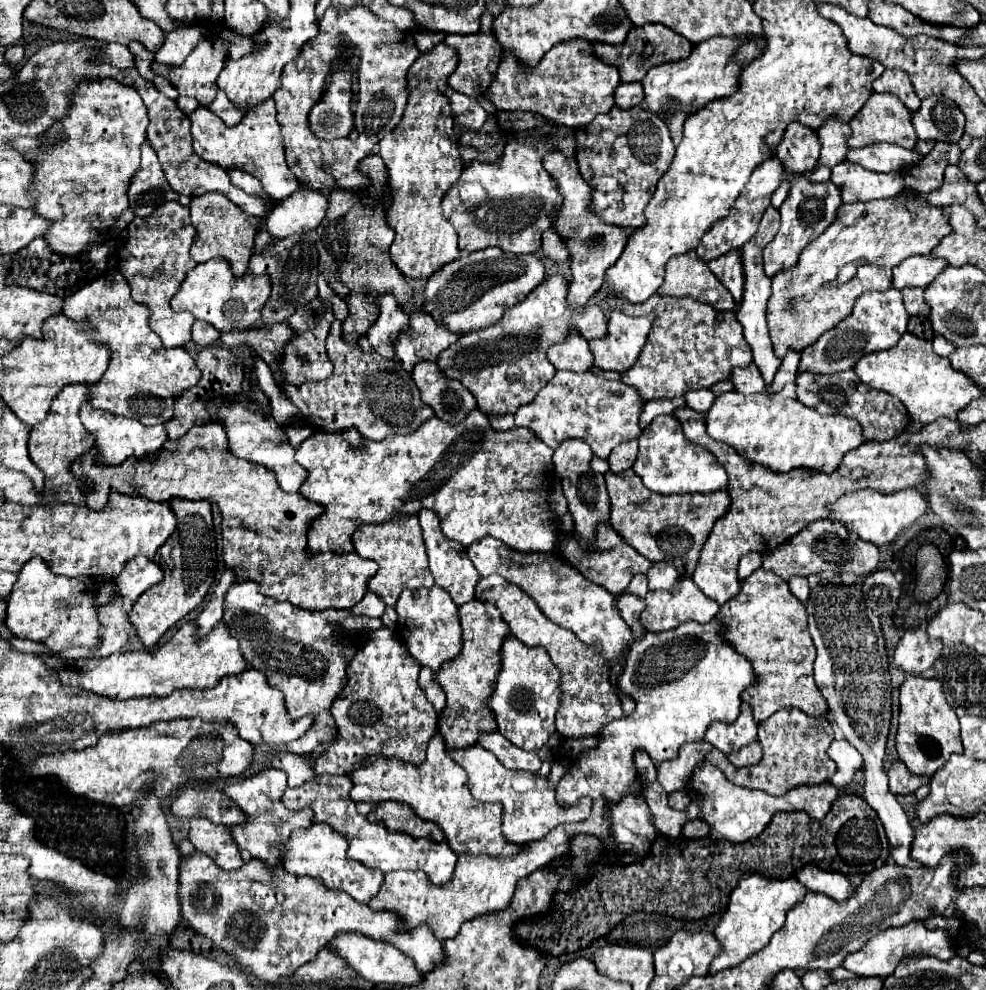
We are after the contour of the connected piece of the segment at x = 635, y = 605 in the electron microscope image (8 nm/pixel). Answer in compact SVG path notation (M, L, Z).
M624 593L624 595L620 595L620 599L616 599L616 609L622 615L622 619L632 627L634 635L640 637L644 633L642 625L640 625L640 613L644 611L644 599Z

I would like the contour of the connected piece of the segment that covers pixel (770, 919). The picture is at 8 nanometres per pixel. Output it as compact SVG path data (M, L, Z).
M750 875L738 883L738 887L732 891L728 907L720 919L720 923L714 929L714 937L720 941L722 951L716 955L716 959L710 965L710 973L718 973L728 967L736 967L748 955L768 945L770 937L784 925L786 911L798 903L806 893L806 887L796 883L794 877L786 881L776 879L764 879L762 875Z

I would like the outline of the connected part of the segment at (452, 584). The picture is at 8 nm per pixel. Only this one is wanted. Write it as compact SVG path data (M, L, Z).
M424 509L424 511L420 511L418 519L420 519L422 533L424 533L424 545L426 545L426 553L430 559L430 573L434 577L434 583L438 587L446 589L456 605L464 605L464 603L472 601L474 599L474 585L478 583L480 575L474 569L472 561L468 559L466 547L460 543L452 543L450 539L444 539L444 533L440 531L440 519L434 511Z

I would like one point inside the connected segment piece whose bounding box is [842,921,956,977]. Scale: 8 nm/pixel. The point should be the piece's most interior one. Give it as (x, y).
(881, 955)

